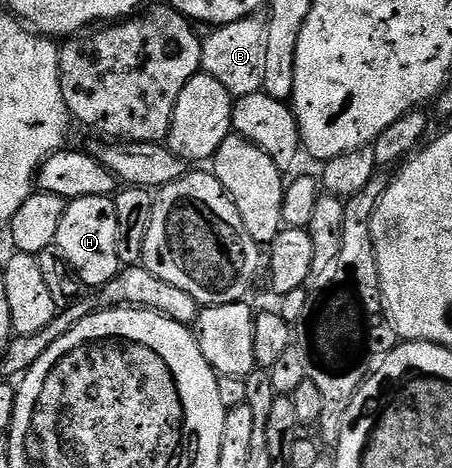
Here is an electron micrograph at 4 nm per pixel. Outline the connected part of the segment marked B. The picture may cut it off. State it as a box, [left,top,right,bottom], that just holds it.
[200,16,267,99]

